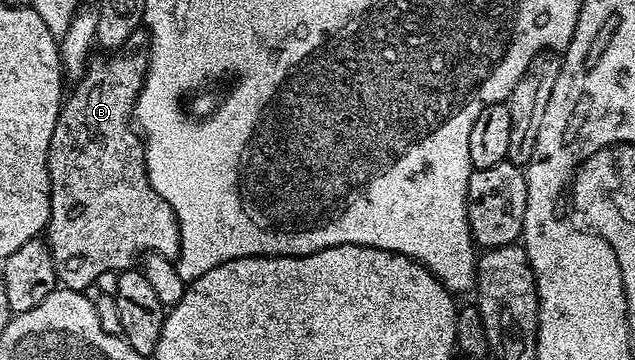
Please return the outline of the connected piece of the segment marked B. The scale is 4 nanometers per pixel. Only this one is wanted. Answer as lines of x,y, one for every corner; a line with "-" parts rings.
117,53
112,56
113,60
109,59
97,59
94,58
92,62
88,64
86,73
82,79
76,80
73,92
68,92
67,98
61,104
61,112
59,117
55,121
55,133
51,133
51,145
49,146
49,196
51,197
51,209
49,210
49,226
47,228
47,242
49,245
49,252
51,257
55,261
55,273
57,274
57,282
66,291
84,291
88,292
90,288
94,286
96,279
102,276
103,273
111,273
116,271
118,273
130,270
144,256
150,251
159,253
163,257
168,259
176,260
177,255
181,252
181,234
179,233
179,225
177,224
177,218
175,213
171,209
171,205
167,205
167,201
163,201
163,197
159,197
159,193
155,193
155,189
151,185
151,181
147,177
147,169
145,168
145,144
143,142
142,136
139,134
138,128
135,126
135,108
137,105
137,95
141,91
141,86
145,80
145,68
147,66
147,59
144,54
141,55
121,55
125,53

